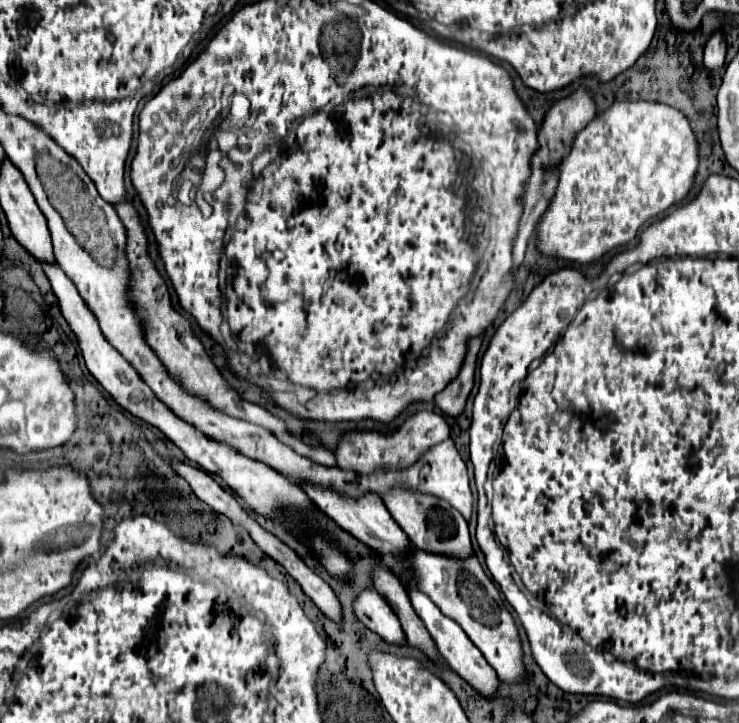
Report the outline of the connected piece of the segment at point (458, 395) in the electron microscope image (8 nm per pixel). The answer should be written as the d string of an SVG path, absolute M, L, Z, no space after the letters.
M481 334L469 338L467 342L467 354L463 360L463 366L459 370L459 374L449 382L449 386L445 386L445 390L441 390L435 396L435 404L449 416L459 416L465 408L467 396L473 388L473 376L475 376L475 360L477 360L477 352L481 348Z

